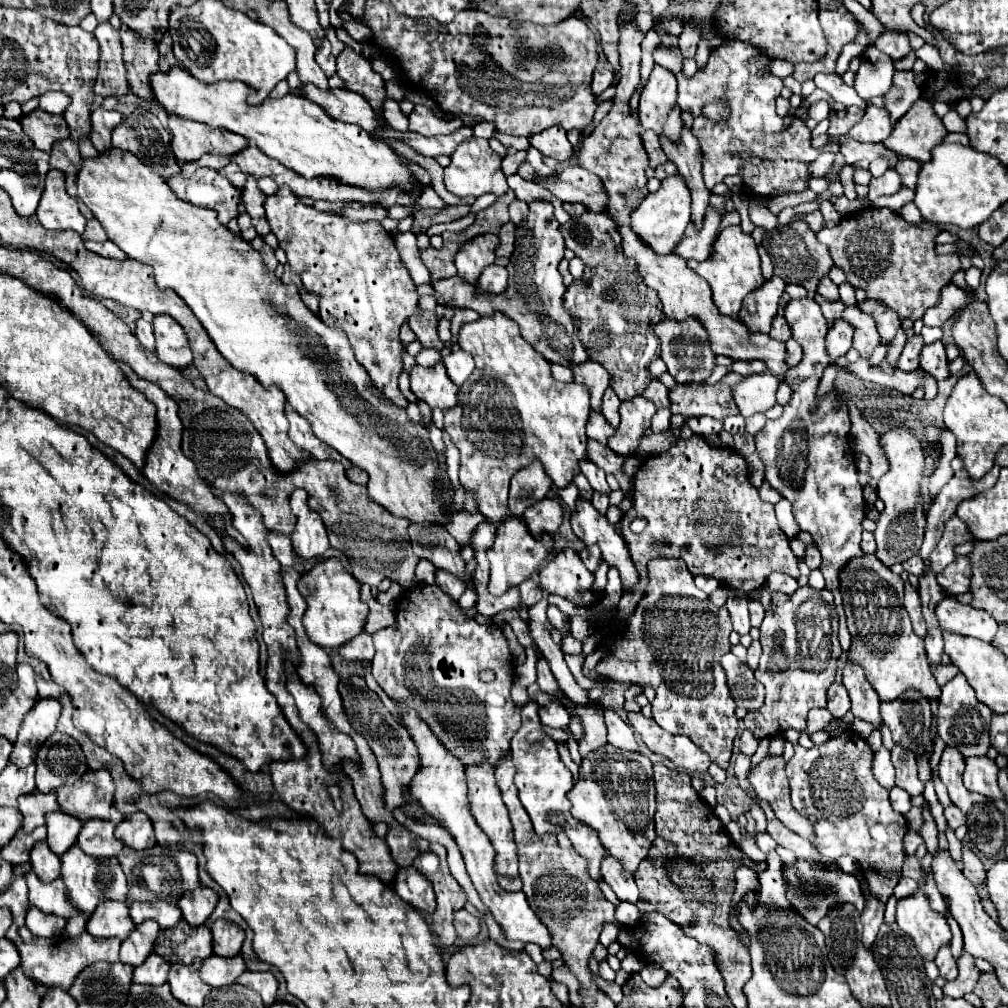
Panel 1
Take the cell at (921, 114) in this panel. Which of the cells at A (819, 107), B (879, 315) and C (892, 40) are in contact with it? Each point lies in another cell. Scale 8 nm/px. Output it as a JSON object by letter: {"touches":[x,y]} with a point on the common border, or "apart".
{"A":"apart","B":"apart","C":"apart"}

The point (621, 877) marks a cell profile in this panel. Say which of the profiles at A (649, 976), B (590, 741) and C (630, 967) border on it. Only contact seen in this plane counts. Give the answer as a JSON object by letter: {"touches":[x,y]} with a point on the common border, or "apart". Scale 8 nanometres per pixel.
{"A":"apart","B":"apart","C":"apart"}

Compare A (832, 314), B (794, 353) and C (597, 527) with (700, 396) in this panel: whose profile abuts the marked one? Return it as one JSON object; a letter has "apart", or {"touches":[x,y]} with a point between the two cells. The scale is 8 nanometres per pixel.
{"A":"apart","B":"apart","C":"apart"}

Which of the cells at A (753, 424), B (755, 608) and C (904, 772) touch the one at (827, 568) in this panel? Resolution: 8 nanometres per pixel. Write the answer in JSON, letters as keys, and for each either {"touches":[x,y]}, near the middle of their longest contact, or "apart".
{"A":{"touches":[762,429]},"B":"apart","C":"apart"}

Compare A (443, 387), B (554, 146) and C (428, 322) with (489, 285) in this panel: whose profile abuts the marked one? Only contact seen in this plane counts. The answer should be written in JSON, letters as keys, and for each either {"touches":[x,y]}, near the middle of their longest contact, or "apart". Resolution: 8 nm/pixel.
{"A":"apart","B":"apart","C":"apart"}

